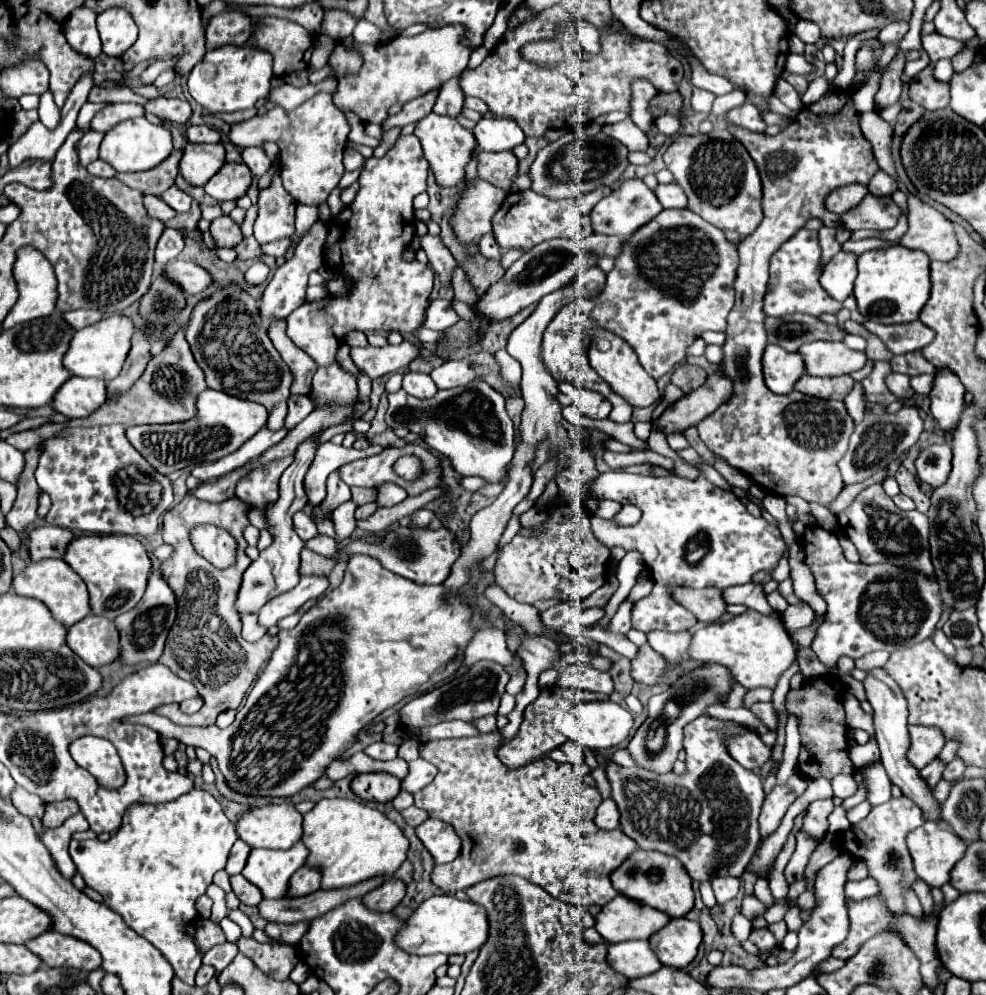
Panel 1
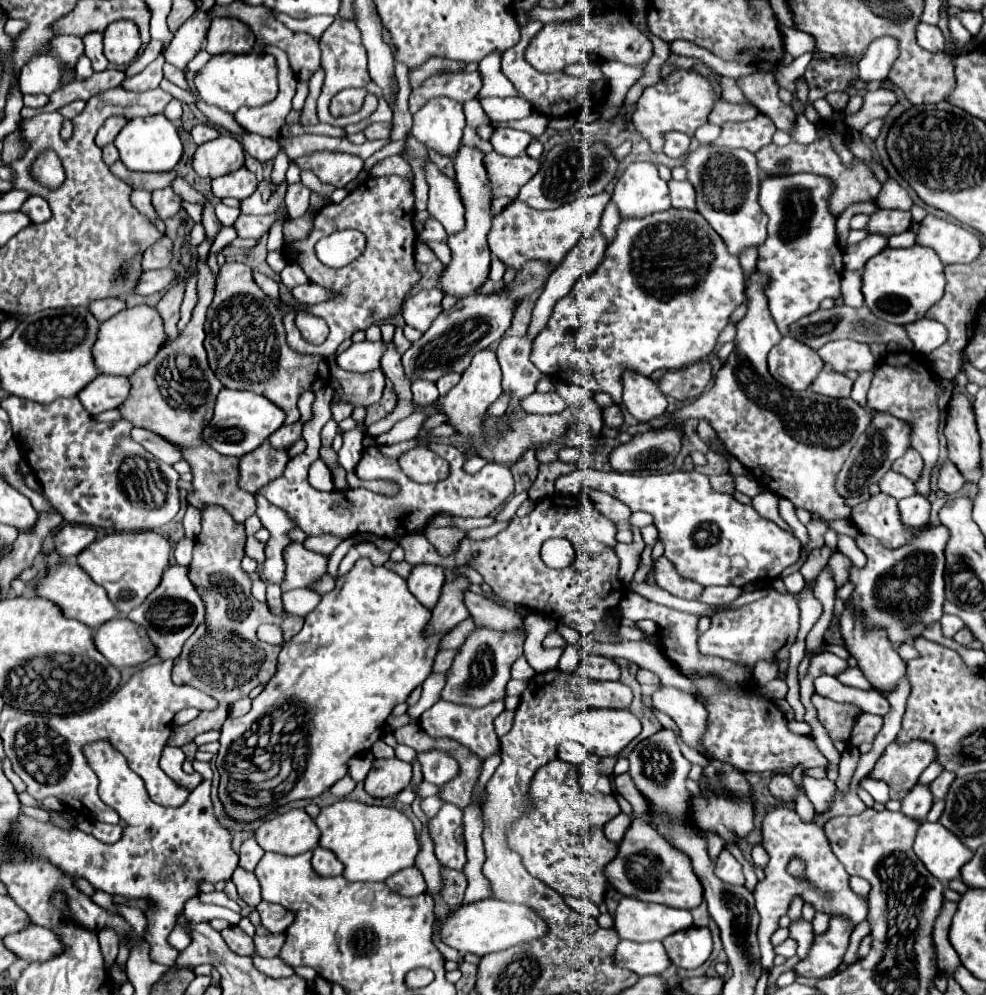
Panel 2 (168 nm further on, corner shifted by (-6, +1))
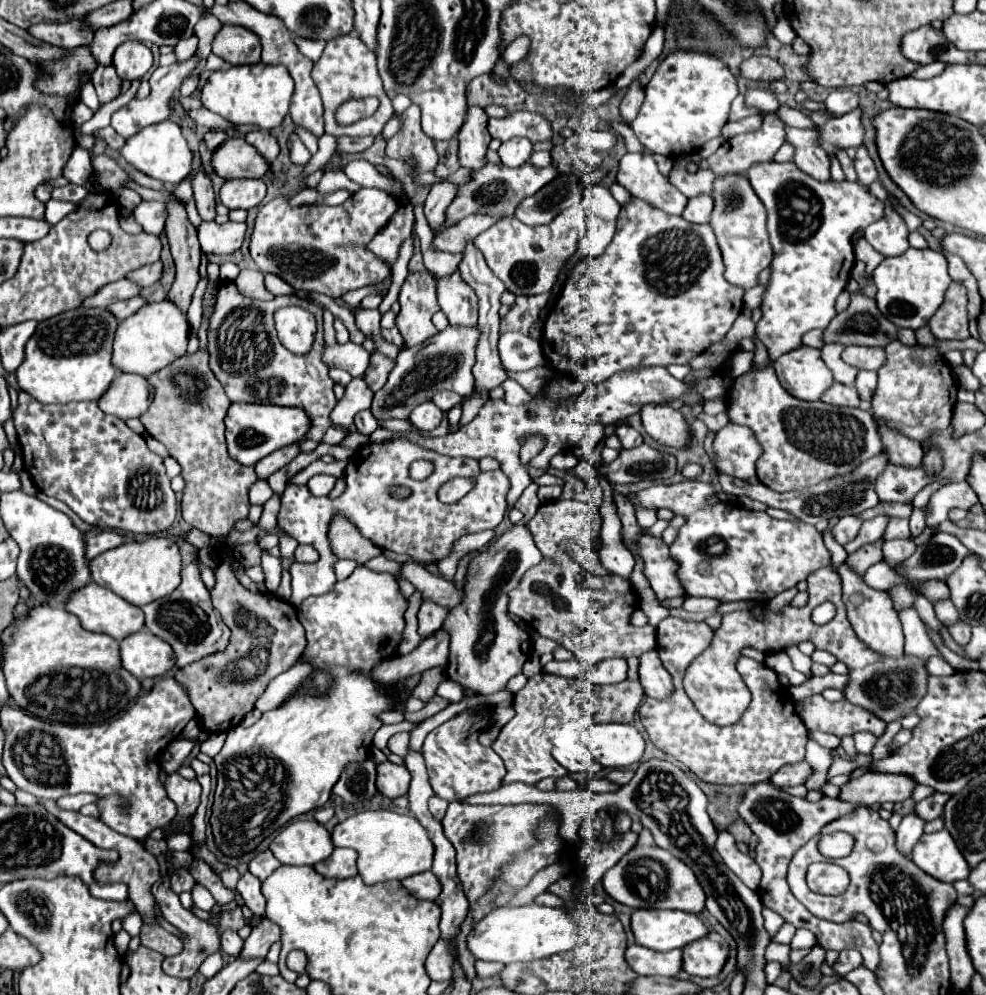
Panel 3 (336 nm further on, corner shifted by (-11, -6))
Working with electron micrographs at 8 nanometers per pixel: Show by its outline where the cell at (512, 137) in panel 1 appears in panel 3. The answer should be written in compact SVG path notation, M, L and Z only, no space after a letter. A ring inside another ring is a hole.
M513 137L513 139L505 141L499 147L497 153L499 153L503 165L507 165L507 167L519 167L519 165L523 165L523 163L529 161L529 157L533 153L533 145L525 137Z

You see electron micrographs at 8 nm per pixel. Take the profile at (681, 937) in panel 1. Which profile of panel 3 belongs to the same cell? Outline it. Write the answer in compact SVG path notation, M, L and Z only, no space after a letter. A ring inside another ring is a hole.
M715 931L683 949L683 969L697 977L717 977L729 957L729 943Z

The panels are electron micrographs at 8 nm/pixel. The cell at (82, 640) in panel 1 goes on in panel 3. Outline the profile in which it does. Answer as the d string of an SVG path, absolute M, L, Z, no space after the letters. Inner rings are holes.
M139 631L121 641L123 667L137 679L163 677L175 667L175 653L169 643L149 631Z

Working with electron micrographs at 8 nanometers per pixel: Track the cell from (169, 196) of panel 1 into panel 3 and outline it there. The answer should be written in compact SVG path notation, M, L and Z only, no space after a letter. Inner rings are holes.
M141 201L133 209L133 217L145 233L161 235L161 225L165 225L165 207L161 201Z

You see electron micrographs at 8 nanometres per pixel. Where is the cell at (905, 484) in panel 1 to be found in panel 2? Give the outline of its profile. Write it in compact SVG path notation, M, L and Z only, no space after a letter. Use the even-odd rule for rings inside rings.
M910 448L902 458L898 458L898 460L894 462L892 470L898 472L898 474L902 474L902 476L906 476L908 480L912 480L912 482L916 484L916 482L920 480L920 476L922 476L924 462L922 462L920 454L918 454L914 448Z

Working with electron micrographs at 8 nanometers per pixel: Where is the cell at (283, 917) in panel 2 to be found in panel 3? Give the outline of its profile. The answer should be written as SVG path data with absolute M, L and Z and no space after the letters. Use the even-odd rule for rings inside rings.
M261 919L259 927L251 931L251 935L243 941L243 949L237 955L239 959L263 959L271 947L271 943L279 941L281 931L277 925L269 923L269 919Z

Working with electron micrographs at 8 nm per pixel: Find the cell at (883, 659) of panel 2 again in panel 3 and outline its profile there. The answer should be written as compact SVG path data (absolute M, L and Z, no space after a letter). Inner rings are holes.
M841 563L837 567L837 573L843 579L843 603L847 607L849 623L853 625L857 637L865 641L873 651L887 655L887 657L899 657L903 653L903 629L901 621L893 609L893 601L889 599L887 591L871 589L859 573L855 573L847 563Z

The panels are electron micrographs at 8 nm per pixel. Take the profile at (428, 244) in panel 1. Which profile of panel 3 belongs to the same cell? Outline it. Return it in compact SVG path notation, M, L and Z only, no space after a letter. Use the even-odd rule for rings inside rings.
M441 181L431 187L429 197L425 199L423 207L425 207L425 217L433 229L441 225L441 217L445 215L445 209L449 207L449 201L453 201L457 189L459 185L449 183L449 181Z

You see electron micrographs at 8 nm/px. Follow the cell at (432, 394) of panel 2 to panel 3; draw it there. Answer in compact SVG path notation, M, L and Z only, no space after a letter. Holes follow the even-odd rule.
M425 401L425 403L417 405L417 407L413 409L411 417L409 417L409 421L411 421L417 429L421 429L421 431L425 431L425 433L429 433L429 431L433 431L435 427L439 427L441 419L443 419L443 413L437 409L437 405L433 405L433 401Z

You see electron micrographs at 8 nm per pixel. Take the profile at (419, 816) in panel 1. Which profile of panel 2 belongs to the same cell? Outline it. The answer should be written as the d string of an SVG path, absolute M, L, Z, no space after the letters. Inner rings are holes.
M430 796L430 798L422 798L420 802L422 812L426 814L426 818L432 818L440 808L442 808L442 800L438 796Z

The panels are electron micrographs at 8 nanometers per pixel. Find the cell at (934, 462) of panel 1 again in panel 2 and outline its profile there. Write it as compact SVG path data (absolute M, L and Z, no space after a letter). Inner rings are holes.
M946 460L940 470L938 470L938 488L944 490L946 494L956 494L964 486L964 476L958 470L958 466L950 460Z

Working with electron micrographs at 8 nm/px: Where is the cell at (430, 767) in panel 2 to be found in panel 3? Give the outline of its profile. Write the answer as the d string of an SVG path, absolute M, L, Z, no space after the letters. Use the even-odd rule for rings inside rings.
M477 707L473 711L463 711L463 713L455 715L453 719L449 719L447 723L443 723L441 727L437 727L435 731L431 731L427 735L427 739L423 743L423 757L425 757L425 765L429 771L429 783L437 797L451 803L451 801L459 801L459 799L465 799L475 793L487 793L487 791L495 791L501 787L501 781L505 775L503 761L497 757L497 753L493 753L491 747L481 747L481 743L477 741L479 733L485 727L487 727L487 713L483 707Z

